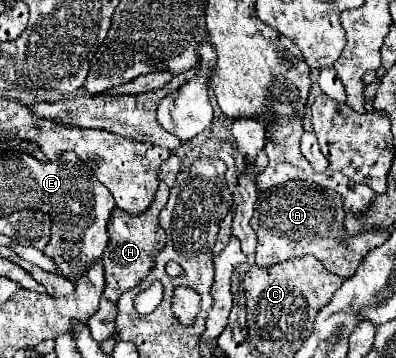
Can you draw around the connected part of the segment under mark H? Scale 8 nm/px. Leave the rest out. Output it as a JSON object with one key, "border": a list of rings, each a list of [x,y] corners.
{"border":[[[161,182],[153,204],[143,214],[131,216],[123,210],[117,210],[117,208],[113,210],[113,216],[111,216],[109,226],[107,226],[109,244],[107,244],[105,254],[103,254],[103,268],[105,268],[103,296],[107,300],[117,302],[117,298],[121,294],[131,290],[133,286],[139,286],[143,282],[143,278],[153,270],[153,262],[155,262],[157,254],[165,248],[165,234],[159,226],[159,212],[161,212],[161,208],[165,208],[165,202],[169,198],[169,190],[171,188]]]}

